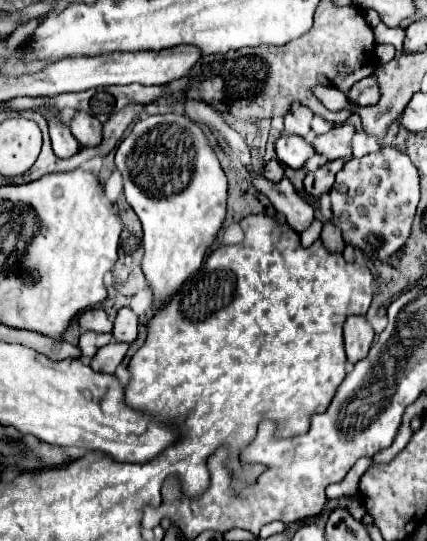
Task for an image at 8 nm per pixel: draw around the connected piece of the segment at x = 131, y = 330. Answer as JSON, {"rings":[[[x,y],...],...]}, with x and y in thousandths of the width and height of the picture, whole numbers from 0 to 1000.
{"rings":[[[283,569],[269,588],[269,606],[265,606],[269,628],[311,632],[321,625],[321,603],[326,603],[321,580],[307,569]]]}

